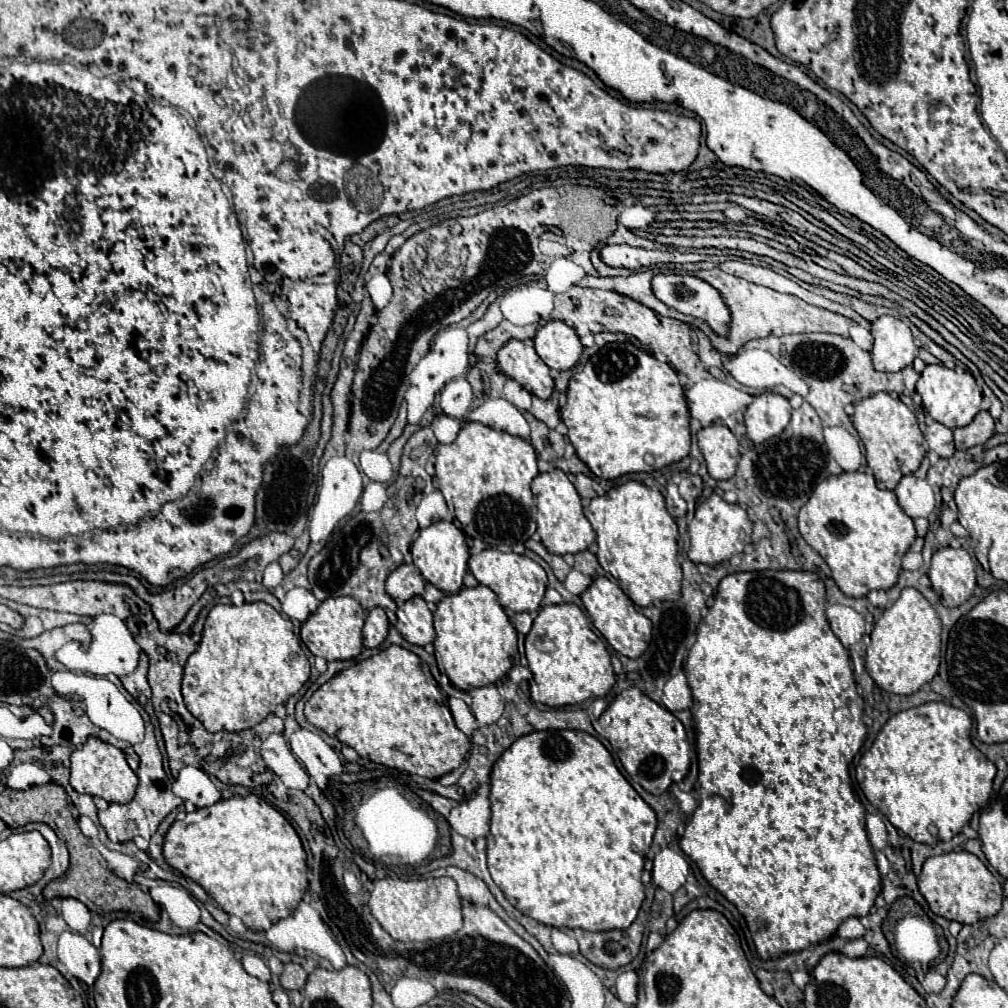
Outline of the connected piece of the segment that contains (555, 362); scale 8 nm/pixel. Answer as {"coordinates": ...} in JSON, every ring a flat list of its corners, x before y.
{"coordinates":[[550,320,536,332,534,348,546,366,556,370,570,370,582,356,578,334,560,320]]}

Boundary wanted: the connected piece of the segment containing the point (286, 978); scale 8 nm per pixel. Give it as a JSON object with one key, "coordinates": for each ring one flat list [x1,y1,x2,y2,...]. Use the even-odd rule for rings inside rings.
{"coordinates":[[288,962,284,964,284,972,280,974,280,984,284,990,302,990,306,984,308,974,304,972,304,968,300,964]]}

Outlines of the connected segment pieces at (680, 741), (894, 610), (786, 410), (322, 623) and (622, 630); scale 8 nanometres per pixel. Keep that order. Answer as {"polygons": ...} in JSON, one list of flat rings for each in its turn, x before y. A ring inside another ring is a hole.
{"polygons":[[[636,686,620,692,602,712,602,736,612,744,624,770,650,794,664,794,670,784,680,782,690,768,690,744,682,722,664,706,650,700]],[[904,588,900,598,882,612,872,630,872,644,866,650,866,670,872,680,892,694,914,694,932,682,940,664,942,624,928,606,928,600,916,588]],[[768,392,756,396,744,414,748,438,754,444,760,444,780,434,780,430,784,430,790,422,790,412,792,412,790,402,780,394]],[[338,596,338,598,328,598,318,606,318,610,301,625,300,638,314,656,322,656,328,662,330,660,350,660,362,652,362,626,364,626,364,610,358,604,358,600,350,596]],[[598,576,592,580,592,584,580,594,582,598,582,604,586,608,586,612,590,614,592,618,592,624,602,632,602,636,608,640,608,644,628,656,628,658,638,658,650,644,650,638,652,638,652,622,636,610,634,602,622,592,622,588,608,580,606,576]]]}

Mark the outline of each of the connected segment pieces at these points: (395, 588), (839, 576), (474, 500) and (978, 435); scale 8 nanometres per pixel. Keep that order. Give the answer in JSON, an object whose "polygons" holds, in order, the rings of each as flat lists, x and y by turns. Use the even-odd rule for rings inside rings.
{"polygons":[[[402,564,398,566,386,580,386,592,392,596,392,600,402,606,414,596,420,596,424,592,424,578,416,570,416,566]],[[842,472,816,486,798,514,802,538,826,560,836,586,850,598,896,584,902,556,916,538,914,522,900,510,892,490,880,490,870,472]],[[466,422,452,444,438,448,434,466,436,478,440,480,440,492,452,494,456,518,460,520,464,534,468,534,470,538,478,538,494,548,510,548,518,542,524,544,528,538,532,538,532,534,536,532,536,502,530,492,530,482,539,473,532,444,518,436,492,430,490,426]],[[982,410,968,426,954,430,954,446,956,450,968,450,972,446,986,444,992,434,994,434,994,420,988,412]]]}

